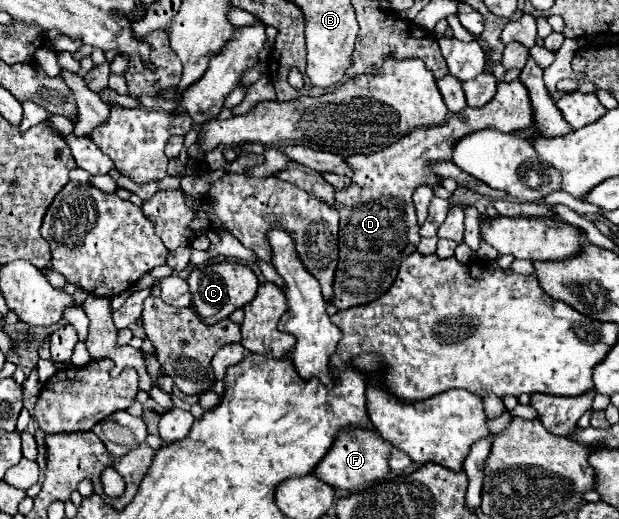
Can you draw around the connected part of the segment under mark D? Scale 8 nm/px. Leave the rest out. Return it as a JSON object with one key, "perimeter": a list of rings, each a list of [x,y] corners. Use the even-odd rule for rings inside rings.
{"perimeter":[[[520,80],[514,82],[498,82],[498,92],[496,96],[484,106],[484,108],[470,108],[466,106],[462,112],[452,114],[444,124],[440,126],[432,126],[432,128],[422,128],[422,130],[414,130],[412,134],[400,138],[398,142],[394,142],[392,146],[374,152],[374,154],[354,154],[346,158],[348,168],[352,170],[352,178],[350,178],[350,186],[336,190],[334,194],[334,202],[336,202],[336,210],[340,214],[340,262],[338,262],[338,272],[334,278],[334,300],[332,304],[338,310],[348,310],[354,306],[362,306],[368,302],[378,300],[382,294],[388,292],[388,288],[394,284],[400,262],[410,256],[412,252],[416,252],[416,246],[420,242],[420,226],[416,222],[416,210],[414,210],[414,202],[412,202],[412,194],[418,186],[438,186],[442,184],[442,180],[432,172],[432,164],[434,162],[442,162],[442,160],[452,160],[452,148],[458,140],[462,140],[464,136],[484,130],[484,128],[494,128],[498,132],[510,134],[510,132],[518,132],[524,128],[532,126],[532,114],[530,114],[530,100],[526,94],[526,88],[522,86]],[[346,256],[370,256],[370,264],[346,264]]]}

